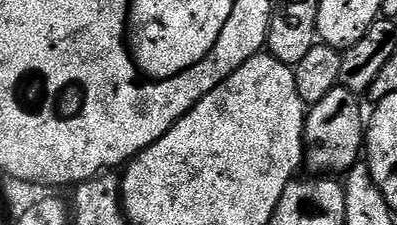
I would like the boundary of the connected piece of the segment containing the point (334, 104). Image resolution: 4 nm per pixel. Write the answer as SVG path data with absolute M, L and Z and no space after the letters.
M336 87L321 99L321 103L310 106L306 110L303 123L303 148L305 165L315 175L343 175L354 165L360 164L361 154L365 149L365 113L359 110L360 98L348 89Z

